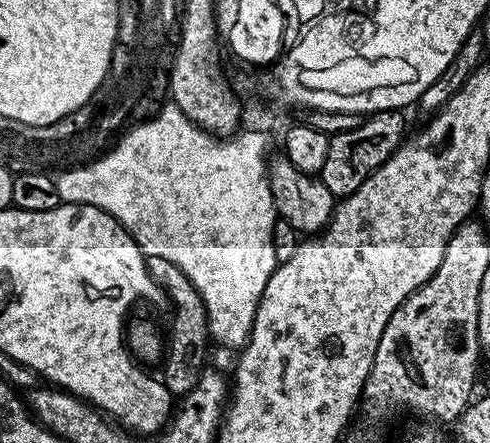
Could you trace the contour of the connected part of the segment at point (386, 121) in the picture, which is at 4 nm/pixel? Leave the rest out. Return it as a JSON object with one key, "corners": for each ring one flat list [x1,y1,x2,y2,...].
{"corners":[[399,110,370,113,357,129,345,130,331,136,329,154,325,154,325,166,318,172,318,179,329,186,336,198,347,197,375,170,398,150,405,138,403,132,403,115]]}

